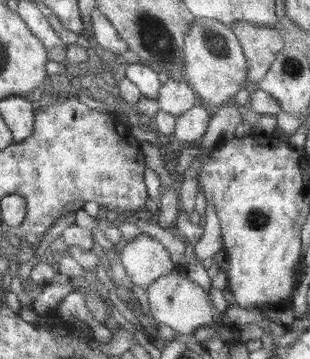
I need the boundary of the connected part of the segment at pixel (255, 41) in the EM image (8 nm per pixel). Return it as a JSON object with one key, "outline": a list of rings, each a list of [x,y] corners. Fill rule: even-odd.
{"outline":[[[241,21],[235,22],[230,30],[235,35],[235,41],[239,42],[248,63],[248,77],[241,88],[246,89],[249,82],[258,83],[267,73],[276,53],[281,51],[285,43],[270,27],[259,28]]]}

